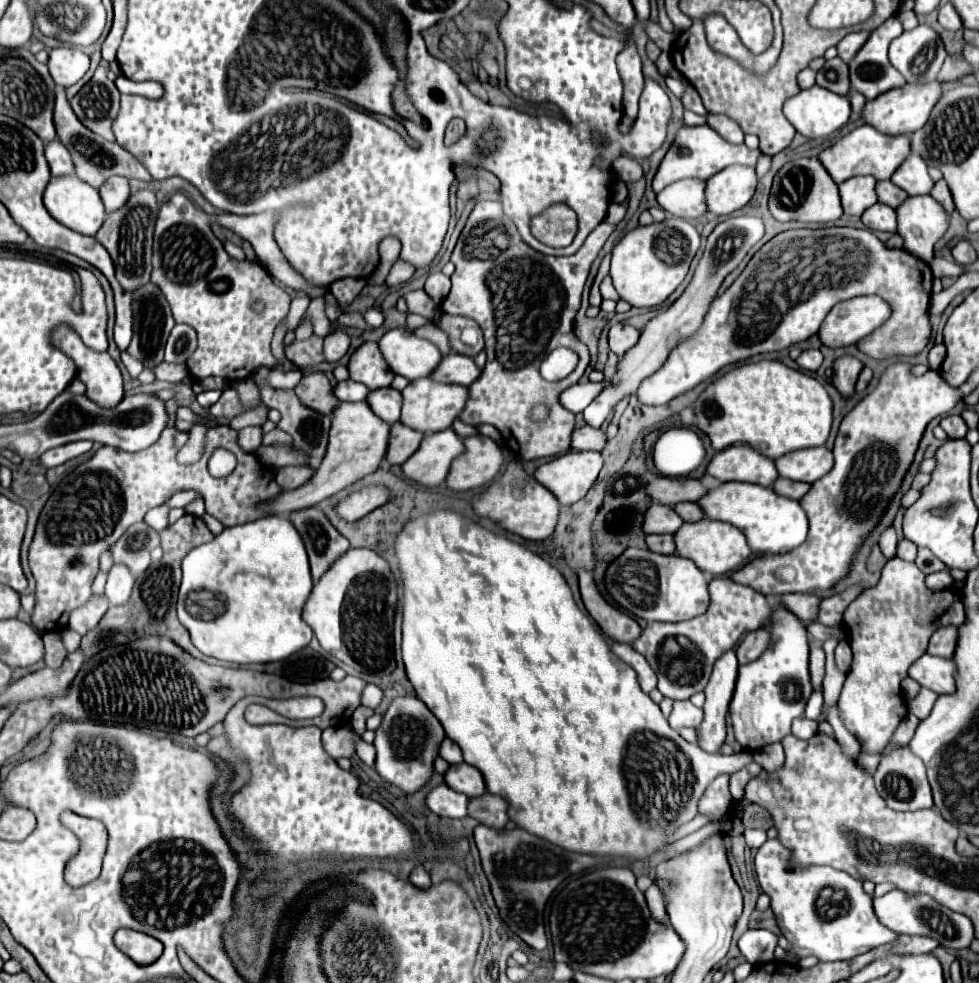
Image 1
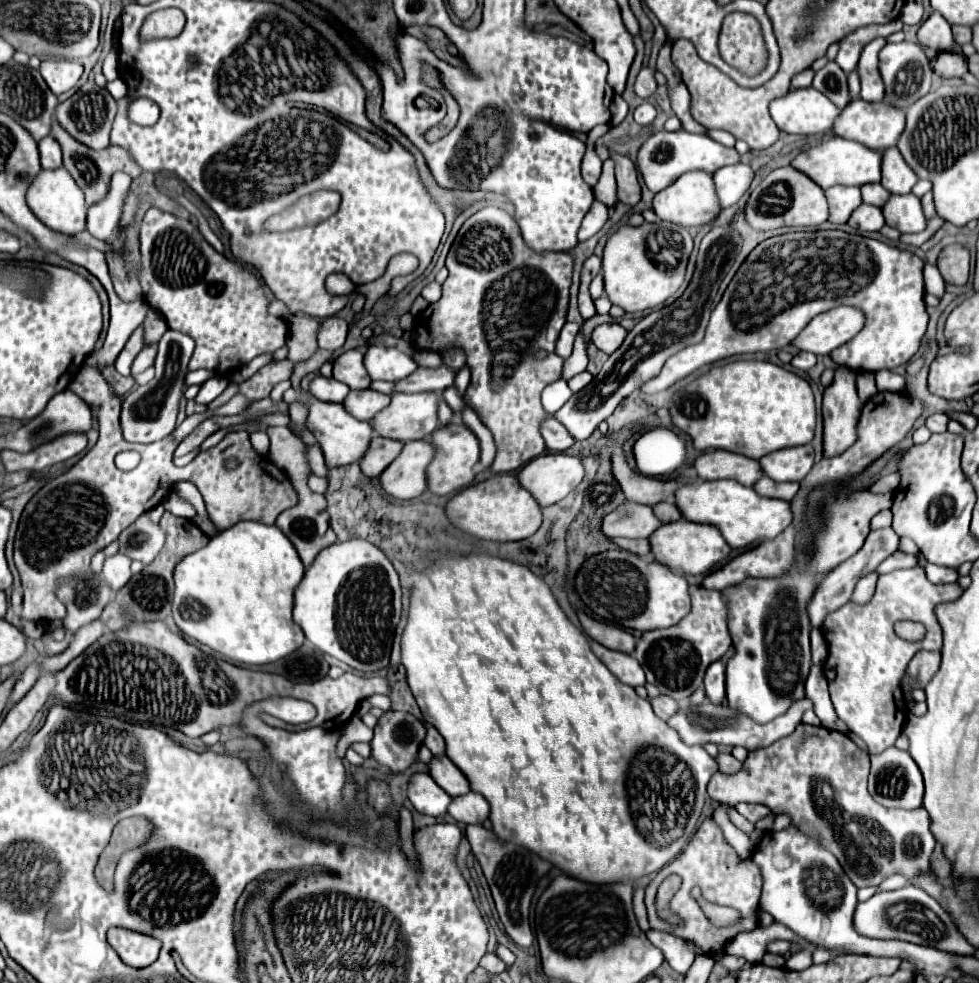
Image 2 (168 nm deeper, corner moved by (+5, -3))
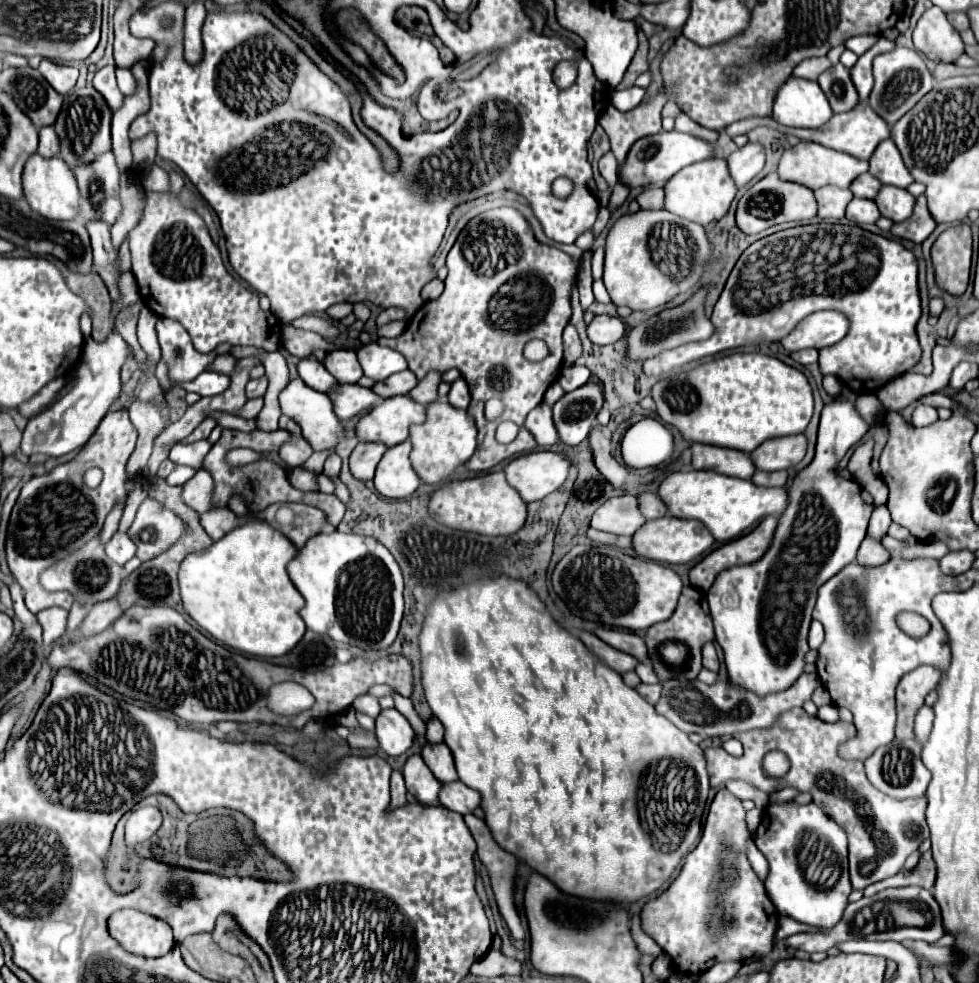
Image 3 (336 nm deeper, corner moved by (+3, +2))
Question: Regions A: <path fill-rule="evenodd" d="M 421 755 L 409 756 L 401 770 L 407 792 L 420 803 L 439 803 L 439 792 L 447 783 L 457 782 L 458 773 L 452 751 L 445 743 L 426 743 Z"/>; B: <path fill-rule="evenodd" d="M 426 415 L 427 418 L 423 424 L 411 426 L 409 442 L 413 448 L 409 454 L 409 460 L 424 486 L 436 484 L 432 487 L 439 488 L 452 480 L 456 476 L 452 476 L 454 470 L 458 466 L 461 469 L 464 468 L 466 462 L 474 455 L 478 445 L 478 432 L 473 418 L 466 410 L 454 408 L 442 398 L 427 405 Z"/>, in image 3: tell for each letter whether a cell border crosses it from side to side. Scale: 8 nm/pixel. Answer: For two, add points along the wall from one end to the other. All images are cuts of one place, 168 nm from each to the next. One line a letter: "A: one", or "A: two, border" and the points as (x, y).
A: two, border (421, 755), (425, 765), (442, 785)
B: one

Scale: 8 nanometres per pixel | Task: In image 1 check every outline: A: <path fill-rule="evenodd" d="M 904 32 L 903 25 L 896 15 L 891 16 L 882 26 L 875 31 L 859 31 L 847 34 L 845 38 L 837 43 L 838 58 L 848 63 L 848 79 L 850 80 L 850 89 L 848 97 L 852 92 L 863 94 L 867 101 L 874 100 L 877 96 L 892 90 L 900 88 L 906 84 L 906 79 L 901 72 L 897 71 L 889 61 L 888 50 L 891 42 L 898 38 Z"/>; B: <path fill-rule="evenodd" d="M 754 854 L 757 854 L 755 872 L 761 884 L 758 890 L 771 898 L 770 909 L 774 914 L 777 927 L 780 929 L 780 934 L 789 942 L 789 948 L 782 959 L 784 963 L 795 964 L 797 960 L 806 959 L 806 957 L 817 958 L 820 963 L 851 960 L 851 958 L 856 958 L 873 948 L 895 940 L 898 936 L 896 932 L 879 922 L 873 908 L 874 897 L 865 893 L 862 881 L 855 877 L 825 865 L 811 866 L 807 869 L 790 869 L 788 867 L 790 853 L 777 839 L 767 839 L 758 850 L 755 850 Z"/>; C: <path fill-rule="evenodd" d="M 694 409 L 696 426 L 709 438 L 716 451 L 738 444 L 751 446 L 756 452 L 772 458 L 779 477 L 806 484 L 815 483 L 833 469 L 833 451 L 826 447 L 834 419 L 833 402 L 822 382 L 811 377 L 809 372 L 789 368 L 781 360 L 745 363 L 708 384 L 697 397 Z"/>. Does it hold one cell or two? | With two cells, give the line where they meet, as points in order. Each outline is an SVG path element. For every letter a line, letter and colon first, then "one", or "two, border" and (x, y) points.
A: two, border (870, 32), (860, 47), (848, 62)
B: one
C: two, border (825, 446), (806, 447), (779, 456), (773, 460)

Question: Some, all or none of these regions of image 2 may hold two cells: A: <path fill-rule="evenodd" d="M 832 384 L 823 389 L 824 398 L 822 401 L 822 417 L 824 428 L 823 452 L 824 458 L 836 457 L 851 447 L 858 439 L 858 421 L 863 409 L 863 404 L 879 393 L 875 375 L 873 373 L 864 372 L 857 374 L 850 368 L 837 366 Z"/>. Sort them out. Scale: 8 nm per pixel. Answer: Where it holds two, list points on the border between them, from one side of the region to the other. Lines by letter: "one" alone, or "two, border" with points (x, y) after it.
A: two, border (857, 374), (855, 380), (856, 392), (862, 404)

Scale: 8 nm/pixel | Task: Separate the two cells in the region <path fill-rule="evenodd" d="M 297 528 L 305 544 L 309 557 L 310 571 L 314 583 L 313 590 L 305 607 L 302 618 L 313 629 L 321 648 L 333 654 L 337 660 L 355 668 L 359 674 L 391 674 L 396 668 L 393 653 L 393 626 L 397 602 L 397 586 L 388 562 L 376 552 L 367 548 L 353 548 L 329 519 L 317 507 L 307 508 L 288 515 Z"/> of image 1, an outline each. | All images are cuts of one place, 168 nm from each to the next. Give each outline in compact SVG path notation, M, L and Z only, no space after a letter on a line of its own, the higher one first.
M317 507L297 511L288 518L301 535L309 557L312 581L317 583L328 568L349 550L350 543Z
M353 548L338 558L331 568L314 583L313 590L305 607L302 618L313 629L321 648L333 654L337 660L355 668L359 674L391 674L396 668L393 653L393 626L397 602L397 586L388 562L376 552L367 548Z

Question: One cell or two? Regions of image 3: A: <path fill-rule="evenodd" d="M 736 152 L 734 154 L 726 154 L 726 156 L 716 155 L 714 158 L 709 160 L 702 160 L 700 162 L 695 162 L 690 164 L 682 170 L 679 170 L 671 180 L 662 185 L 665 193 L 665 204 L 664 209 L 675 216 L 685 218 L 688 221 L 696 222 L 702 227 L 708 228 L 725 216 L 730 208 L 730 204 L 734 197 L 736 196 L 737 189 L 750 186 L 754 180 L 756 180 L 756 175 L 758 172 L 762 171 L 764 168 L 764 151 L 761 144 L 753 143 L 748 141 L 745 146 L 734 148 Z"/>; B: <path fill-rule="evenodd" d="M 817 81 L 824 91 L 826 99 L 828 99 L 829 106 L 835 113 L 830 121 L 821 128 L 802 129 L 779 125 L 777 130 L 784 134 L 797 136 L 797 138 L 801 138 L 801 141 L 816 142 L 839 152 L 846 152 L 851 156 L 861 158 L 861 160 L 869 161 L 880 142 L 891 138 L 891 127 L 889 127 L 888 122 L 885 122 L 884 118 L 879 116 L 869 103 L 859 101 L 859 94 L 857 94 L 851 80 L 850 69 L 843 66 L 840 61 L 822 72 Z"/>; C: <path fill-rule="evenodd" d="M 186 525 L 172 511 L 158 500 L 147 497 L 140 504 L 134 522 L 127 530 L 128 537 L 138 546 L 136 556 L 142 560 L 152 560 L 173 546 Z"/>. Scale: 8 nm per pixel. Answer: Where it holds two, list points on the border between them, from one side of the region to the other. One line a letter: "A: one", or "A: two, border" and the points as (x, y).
A: two, border (726, 156), (729, 175), (737, 188)
B: two, border (859, 103), (851, 109), (835, 114)
C: one

